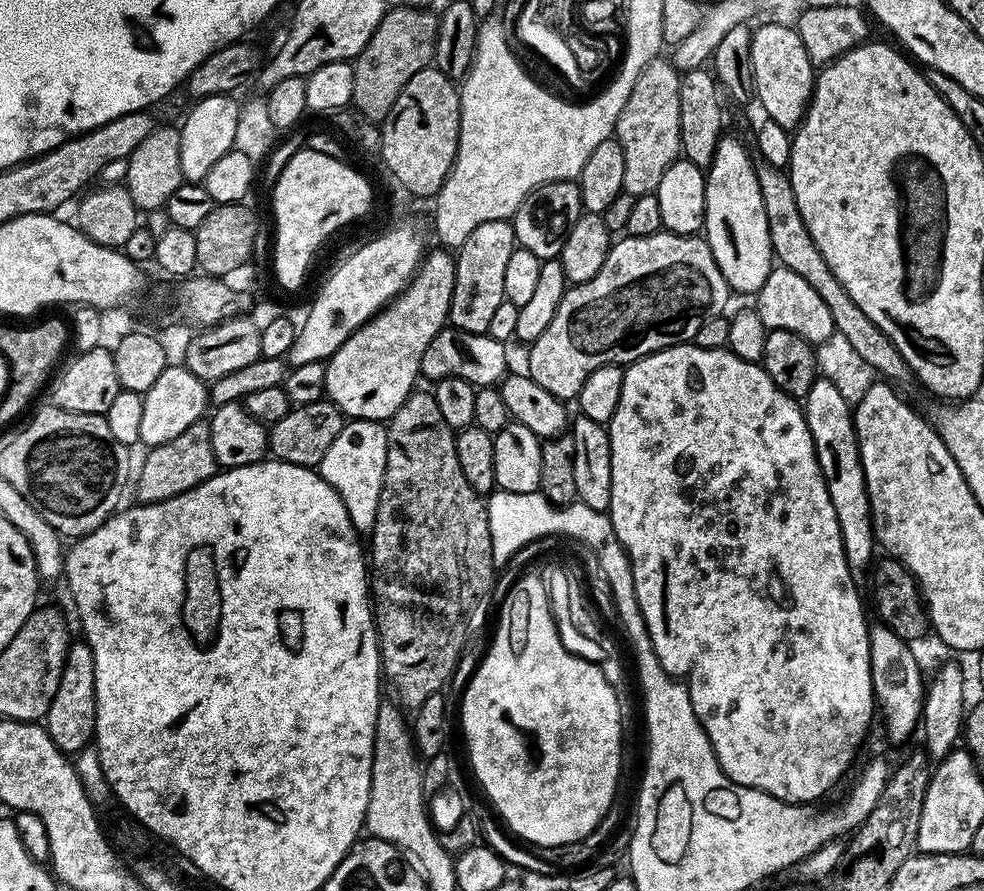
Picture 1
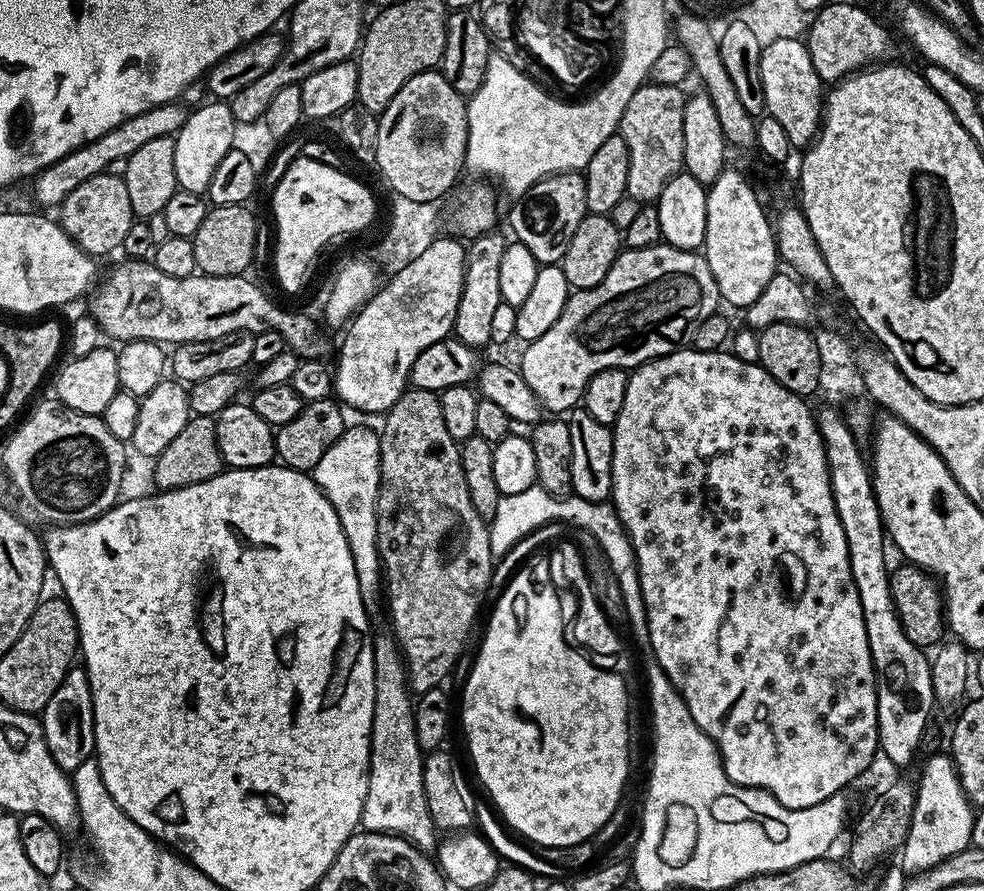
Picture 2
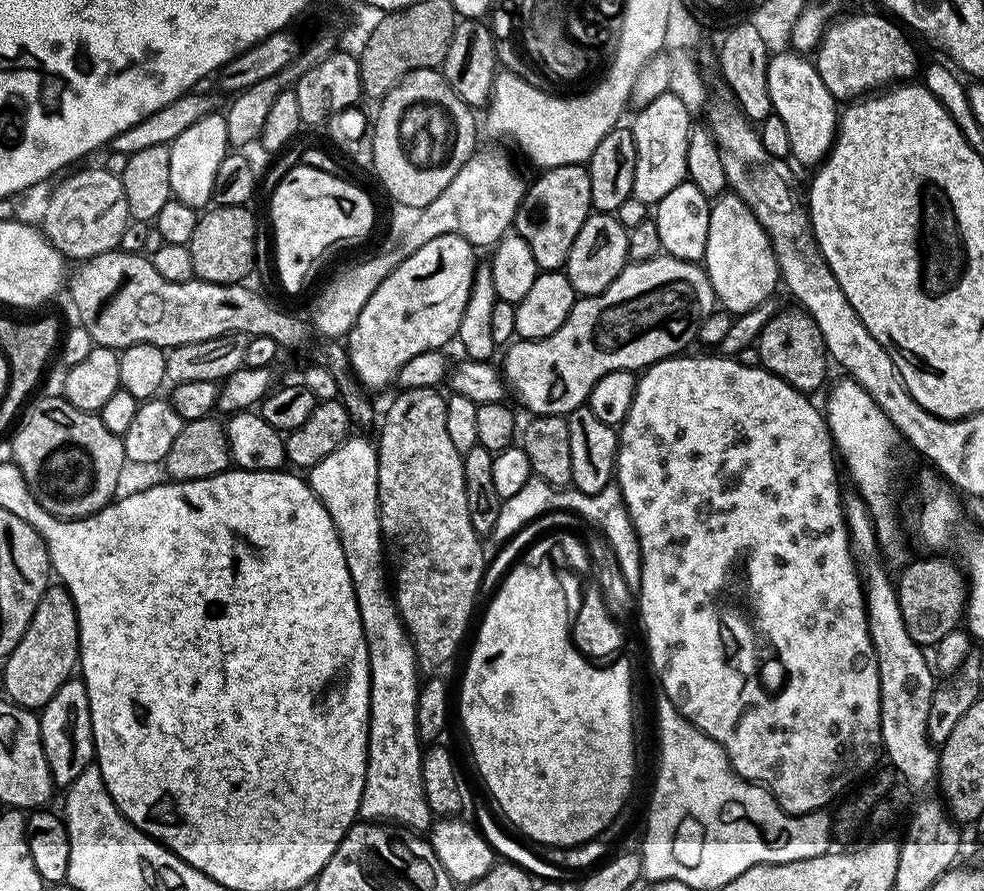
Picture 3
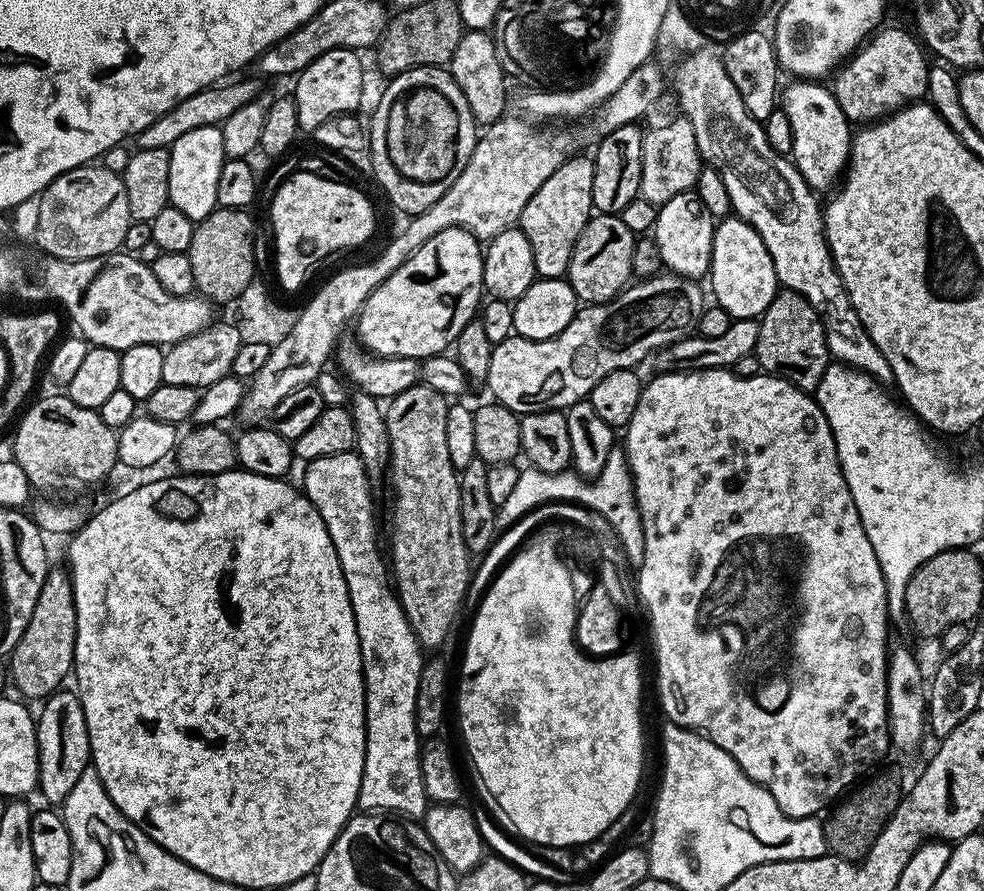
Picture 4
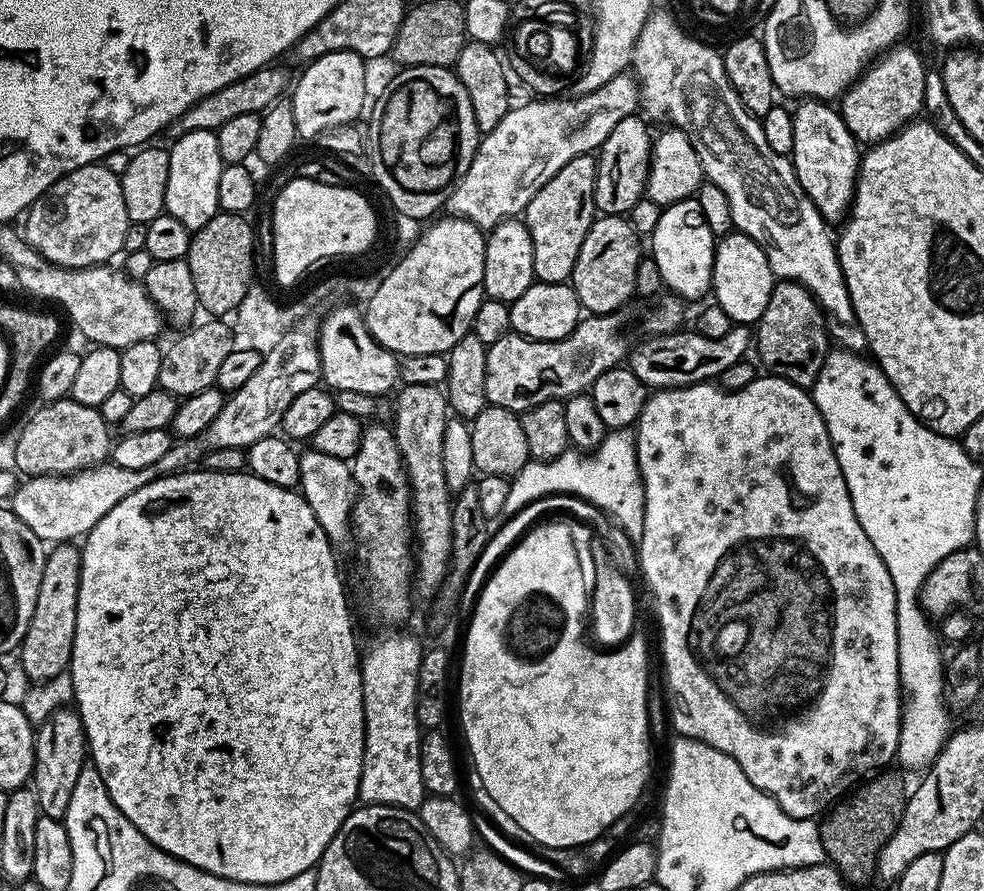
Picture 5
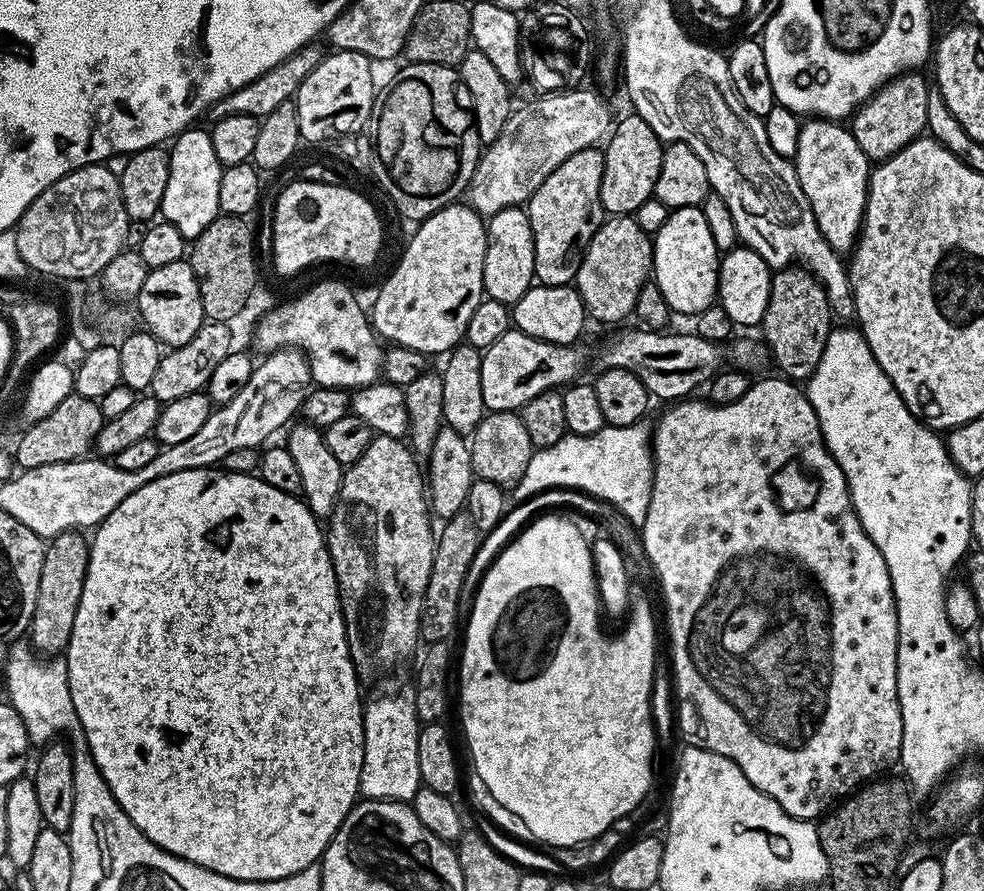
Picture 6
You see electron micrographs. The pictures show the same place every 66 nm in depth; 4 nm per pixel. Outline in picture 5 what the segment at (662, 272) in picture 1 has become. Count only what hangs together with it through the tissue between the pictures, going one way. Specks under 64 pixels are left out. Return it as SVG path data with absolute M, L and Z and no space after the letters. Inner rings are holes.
M663 294L649 304L629 302L617 312L588 314L576 328L561 340L527 340L524 336L509 334L488 345L486 354L486 398L494 407L505 407L517 414L530 410L542 402L566 401L571 396L587 393L592 383L606 370L623 365L637 343L650 336L661 336L667 332L679 332L684 320L685 301L675 294Z

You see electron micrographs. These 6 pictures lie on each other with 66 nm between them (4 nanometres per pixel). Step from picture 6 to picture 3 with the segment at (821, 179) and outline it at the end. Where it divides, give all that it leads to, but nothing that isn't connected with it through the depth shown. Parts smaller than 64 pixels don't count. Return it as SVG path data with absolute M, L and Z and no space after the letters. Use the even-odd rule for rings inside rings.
M795 50L775 53L768 61L768 89L774 115L782 118L782 123L786 125L786 135L792 147L791 159L797 165L823 164L836 140L838 102L830 90L826 90L826 82L822 82L815 63Z

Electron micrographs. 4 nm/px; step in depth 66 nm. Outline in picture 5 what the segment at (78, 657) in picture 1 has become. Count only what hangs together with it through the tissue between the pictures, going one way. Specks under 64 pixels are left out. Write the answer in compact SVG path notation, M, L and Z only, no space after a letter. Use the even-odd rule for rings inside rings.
M75 707L54 708L35 729L36 749L34 766L30 777L30 787L36 794L41 816L63 820L70 807L70 794L74 794L74 785L78 783L78 774L82 774L89 755L88 742L84 738L84 727L80 714Z

